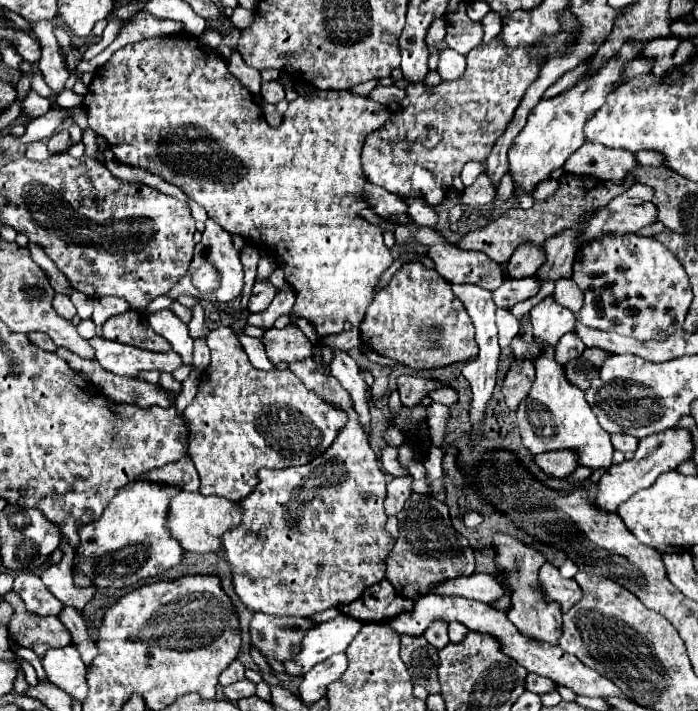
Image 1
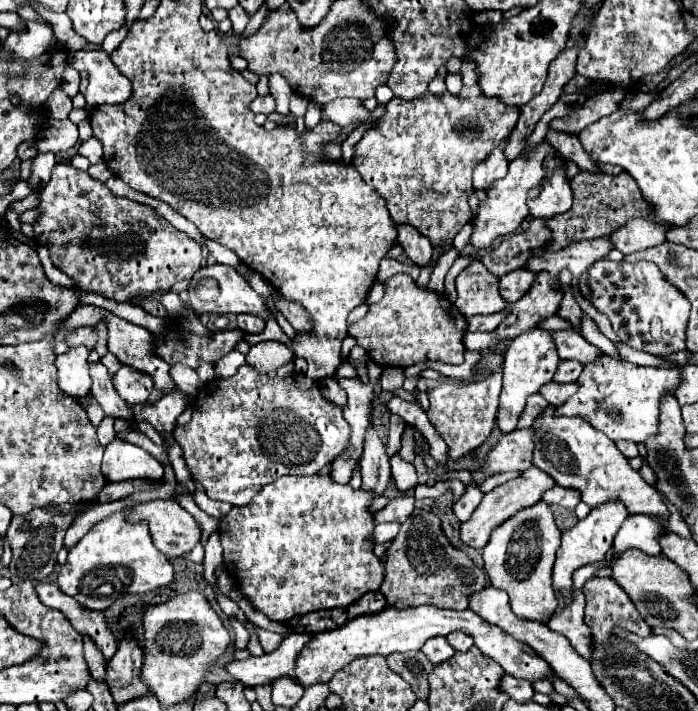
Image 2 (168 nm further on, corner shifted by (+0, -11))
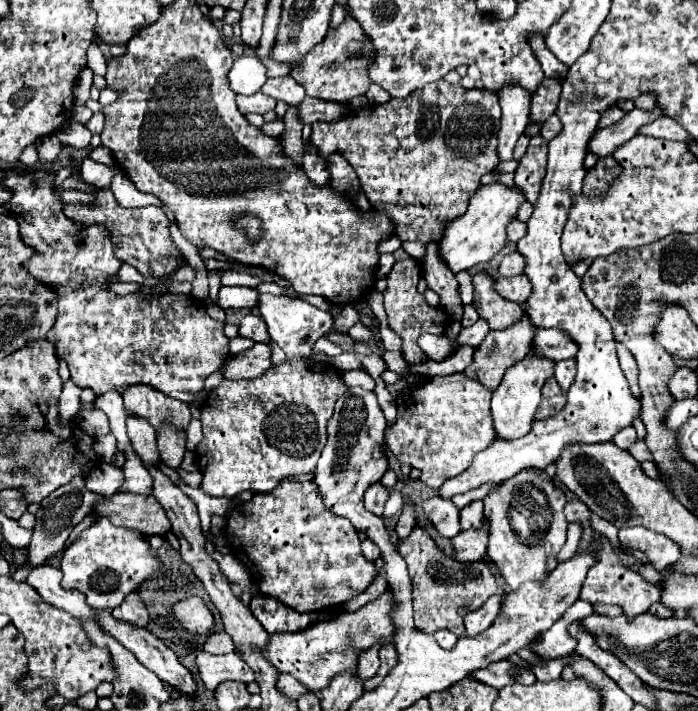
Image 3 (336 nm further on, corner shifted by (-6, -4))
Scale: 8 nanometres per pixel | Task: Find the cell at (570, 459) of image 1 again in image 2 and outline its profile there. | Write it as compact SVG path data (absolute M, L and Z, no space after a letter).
M532 467L530 471L524 471L520 477L512 479L512 481L506 481L504 485L500 485L500 487L496 487L494 491L486 493L486 495L482 497L482 503L476 507L472 519L468 519L466 523L462 523L462 527L460 527L460 539L462 539L462 543L468 545L468 547L474 547L474 549L482 549L482 547L488 543L490 533L492 533L500 523L504 523L508 515L514 515L514 513L520 511L520 509L532 507L534 503L540 501L540 495L542 495L546 489L554 487L554 485L556 485L556 483L550 479L550 475L546 475L544 471L538 471L538 467Z

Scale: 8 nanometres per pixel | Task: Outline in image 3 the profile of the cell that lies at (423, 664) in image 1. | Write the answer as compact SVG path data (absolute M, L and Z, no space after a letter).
M394 644L382 646L382 648L380 648L380 668L378 668L378 674L376 674L374 678L370 678L368 682L364 682L364 688L366 688L366 690L378 688L378 684L386 678L386 674L396 666L396 660L398 660L398 652L396 652Z

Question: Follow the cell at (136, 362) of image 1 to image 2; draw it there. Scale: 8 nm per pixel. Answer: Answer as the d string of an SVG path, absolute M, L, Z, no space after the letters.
M122 367L114 375L114 389L116 393L130 405L146 403L154 383L150 383L148 375L138 375L138 371L130 371L130 367Z

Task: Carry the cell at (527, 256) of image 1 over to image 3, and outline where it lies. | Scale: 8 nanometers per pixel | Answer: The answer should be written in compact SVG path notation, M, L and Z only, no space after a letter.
M522 274L522 276L514 276L514 278L498 278L496 280L496 292L500 292L500 296L524 304L524 300L528 300L532 290L530 280Z

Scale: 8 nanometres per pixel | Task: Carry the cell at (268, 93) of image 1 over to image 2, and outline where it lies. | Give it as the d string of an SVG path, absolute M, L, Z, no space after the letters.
M258 95L258 97L250 103L250 109L252 109L254 113L264 113L264 115L270 115L270 113L274 111L274 107L276 107L276 101L274 101L272 95L266 95L266 97Z

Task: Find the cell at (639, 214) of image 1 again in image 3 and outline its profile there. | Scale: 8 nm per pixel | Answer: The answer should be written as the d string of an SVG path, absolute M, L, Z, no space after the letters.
M512 252L512 254L504 256L504 260L500 262L502 276L516 276L522 272L524 272L524 256L520 256L520 252Z

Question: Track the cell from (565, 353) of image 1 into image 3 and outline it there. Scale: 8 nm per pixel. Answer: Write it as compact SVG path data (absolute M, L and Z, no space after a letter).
M574 358L556 362L556 374L554 374L554 378L558 380L558 384L560 384L560 388L562 388L564 392L570 388L574 376L576 376L576 360L574 360Z

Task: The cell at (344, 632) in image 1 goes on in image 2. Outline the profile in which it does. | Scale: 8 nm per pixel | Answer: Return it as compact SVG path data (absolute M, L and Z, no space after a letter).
M288 635L282 645L268 655L254 657L250 655L244 661L232 661L226 665L226 671L244 687L256 687L262 683L272 683L280 675L290 675L298 651L312 639L312 635Z

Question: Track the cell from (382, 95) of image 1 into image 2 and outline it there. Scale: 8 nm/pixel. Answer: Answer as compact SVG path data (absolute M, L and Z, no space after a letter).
M334 99L326 105L322 105L322 117L320 121L330 121L340 127L364 121L370 113L360 105L358 99Z

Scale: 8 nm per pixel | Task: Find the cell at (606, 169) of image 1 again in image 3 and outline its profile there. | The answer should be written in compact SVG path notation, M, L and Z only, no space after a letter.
M550 116L544 124L542 124L542 136L544 136L544 140L548 142L548 140L552 140L554 136L558 136L560 134L560 128L562 128L562 124L560 124L560 118L558 116Z

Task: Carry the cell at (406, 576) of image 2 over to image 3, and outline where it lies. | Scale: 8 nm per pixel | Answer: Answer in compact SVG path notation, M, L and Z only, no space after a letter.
M414 526L408 538L396 542L396 550L408 564L412 580L412 604L415 627L420 632L434 634L448 628L456 636L464 636L464 616L478 610L498 590L498 582L490 566L482 560L472 564L460 564L434 542L426 526Z

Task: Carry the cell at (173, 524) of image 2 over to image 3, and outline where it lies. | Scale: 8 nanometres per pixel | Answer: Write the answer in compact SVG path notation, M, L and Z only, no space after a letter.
M116 494L96 504L94 512L106 516L116 526L138 530L148 536L166 536L166 532L172 530L168 514L154 496Z

